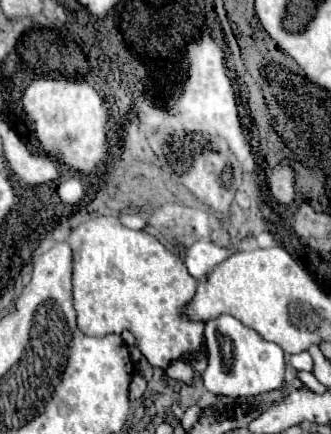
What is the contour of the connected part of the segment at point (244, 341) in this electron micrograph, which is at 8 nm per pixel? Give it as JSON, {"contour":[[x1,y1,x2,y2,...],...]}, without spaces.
{"contour":[[219,316,205,324,205,346,211,352,209,366,201,376,203,386,213,394,225,394,229,398,247,398,281,390,285,386,285,358,283,350,265,340,255,330,243,326,233,316]]}

